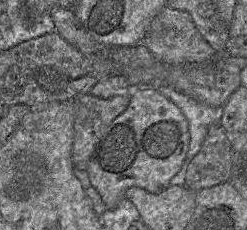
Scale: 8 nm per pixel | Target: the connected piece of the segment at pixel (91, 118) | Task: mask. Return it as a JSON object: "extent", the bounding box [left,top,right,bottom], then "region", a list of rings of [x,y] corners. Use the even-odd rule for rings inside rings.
{"extent":[72,92,128,170],"region":[[[127,92],[102,99],[91,94],[78,95],[73,99],[74,138],[72,161],[80,170],[86,170],[90,158],[105,128],[128,107]]]}

